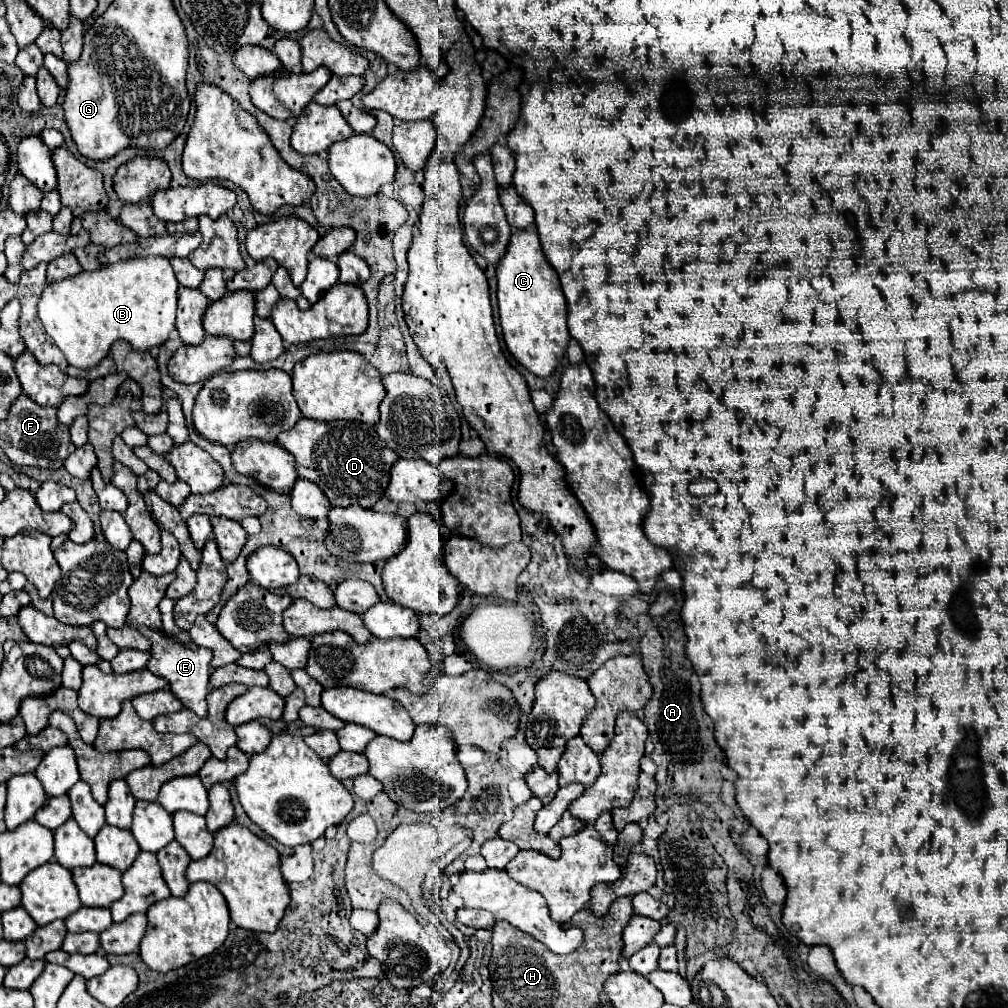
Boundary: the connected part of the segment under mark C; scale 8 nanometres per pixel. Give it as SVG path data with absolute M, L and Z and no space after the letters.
M517 229L509 239L509 249L497 265L497 297L503 339L511 355L539 377L549 377L567 349L567 309L565 297L559 285L557 271L545 259L539 235L533 229Z

